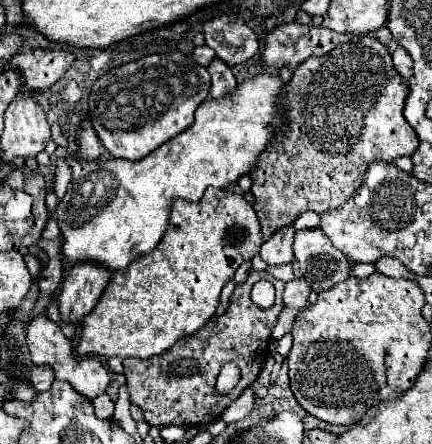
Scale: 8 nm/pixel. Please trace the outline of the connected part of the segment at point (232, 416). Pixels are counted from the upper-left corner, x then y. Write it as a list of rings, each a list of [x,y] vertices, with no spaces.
[[[245,388],[243,394],[229,406],[225,408],[225,412],[221,414],[221,420],[225,424],[231,424],[231,422],[239,422],[243,418],[247,418],[253,410],[253,404],[255,404],[255,394],[251,388]]]

